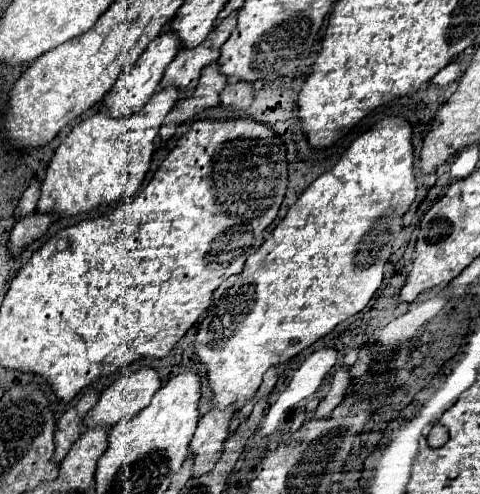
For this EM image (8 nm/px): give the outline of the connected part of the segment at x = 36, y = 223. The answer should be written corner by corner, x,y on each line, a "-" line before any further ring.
36,212
26,216
26,218
22,218
14,226
14,230
10,234
10,242
8,242
10,244
10,248
8,248
10,254
18,256
28,244
32,244
40,236
44,236
48,226
50,226
50,222
52,222
50,214
36,214

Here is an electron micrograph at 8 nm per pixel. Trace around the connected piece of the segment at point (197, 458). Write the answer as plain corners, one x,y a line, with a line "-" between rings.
212,408
208,414
200,418
196,434
190,442
190,454
194,456
194,472
192,472
194,478
214,468
222,452
222,444
228,438
228,424
232,414
234,408
226,408
226,410

